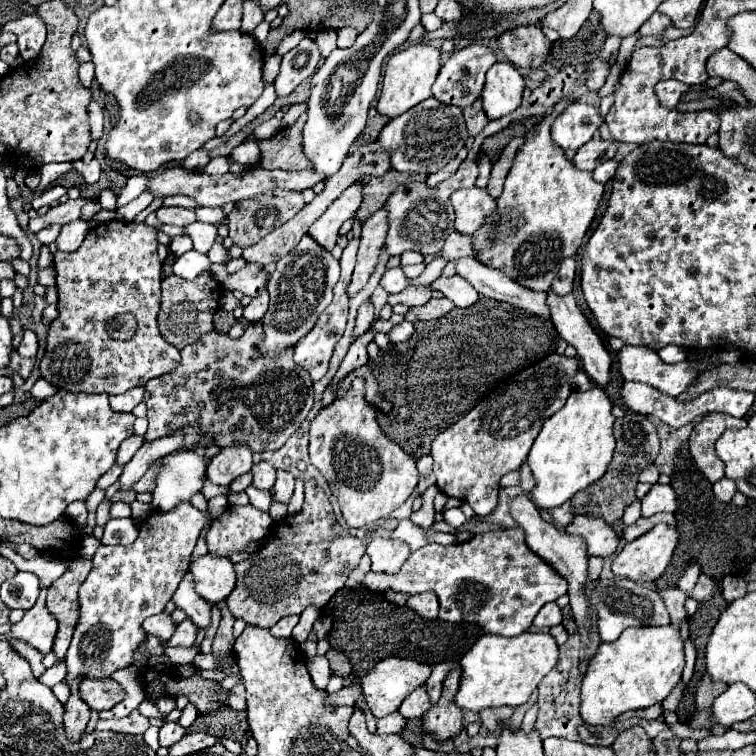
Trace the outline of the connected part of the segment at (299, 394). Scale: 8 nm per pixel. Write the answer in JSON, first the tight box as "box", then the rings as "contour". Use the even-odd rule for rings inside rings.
{"box":[144,324,314,452],"contour":[[[250,324],[246,332],[240,338],[230,338],[228,334],[208,332],[200,336],[194,344],[188,344],[182,350],[180,364],[154,380],[150,380],[144,388],[144,402],[148,406],[148,432],[146,440],[156,440],[160,436],[168,436],[168,432],[174,432],[176,428],[182,428],[186,424],[200,424],[206,432],[206,438],[196,446],[210,446],[218,444],[222,448],[232,444],[246,444],[252,452],[264,452],[264,450],[278,450],[284,446],[284,442],[300,428],[300,424],[306,420],[312,404],[314,404],[314,388],[308,372],[300,368],[292,360],[294,348],[288,348],[280,360],[268,360],[258,350],[258,342],[264,338],[262,324]],[[258,360],[262,360],[266,366],[258,366]]]}

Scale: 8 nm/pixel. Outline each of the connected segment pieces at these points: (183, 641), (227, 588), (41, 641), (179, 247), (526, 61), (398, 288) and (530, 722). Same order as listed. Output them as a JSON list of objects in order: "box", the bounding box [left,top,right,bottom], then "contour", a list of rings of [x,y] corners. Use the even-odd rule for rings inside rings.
[{"box":[168,620,196,646],"contour":[[[184,620],[178,624],[172,640],[168,640],[168,646],[192,646],[196,640],[196,626],[190,620]]]},{"box":[190,554,236,604],"contour":[[[206,554],[190,564],[190,572],[196,580],[196,592],[210,604],[226,600],[236,586],[236,570],[228,558]]]},{"box":[12,598,58,654],"contour":[[[38,598],[36,606],[30,608],[24,618],[12,626],[12,636],[28,642],[42,654],[48,654],[54,646],[54,638],[58,632],[58,620],[52,616],[44,604],[44,600]]]},{"box":[170,236,192,256],"contour":[[[176,236],[174,242],[170,244],[170,252],[172,252],[174,256],[182,256],[182,254],[188,252],[188,250],[192,250],[192,240],[190,240],[190,236]]]},{"box":[498,24,550,68],"contour":[[[530,24],[530,26],[518,26],[514,30],[504,32],[498,38],[498,46],[504,52],[504,56],[508,58],[508,62],[512,62],[516,68],[540,68],[548,54],[550,54],[550,40],[546,40],[542,28],[538,24]]]},{"box":[380,268,408,294],"contour":[[[392,268],[392,270],[386,270],[386,274],[384,274],[382,280],[380,280],[380,286],[382,286],[388,294],[402,292],[402,290],[408,286],[408,278],[404,276],[402,268]]]},{"box":[521,703,538,733],"contour":[[[535,703],[525,714],[521,728],[526,733],[530,733],[534,729],[534,724],[536,721],[536,716],[538,713],[538,705]]]}]

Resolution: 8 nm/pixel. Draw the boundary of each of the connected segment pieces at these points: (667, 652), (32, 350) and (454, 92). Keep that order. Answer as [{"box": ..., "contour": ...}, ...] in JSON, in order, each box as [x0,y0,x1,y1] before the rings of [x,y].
[{"box":[582,624,684,726],"contour":[[[672,624],[628,628],[616,642],[602,642],[582,680],[582,720],[592,726],[608,726],[628,710],[660,704],[680,682],[684,664],[684,640]]]},{"box":[18,330,38,358],"contour":[[[26,330],[24,338],[22,338],[20,346],[18,346],[18,354],[22,358],[34,358],[36,352],[38,352],[38,338],[36,338],[36,334],[32,330]]]},{"box":[432,44,496,108],"contour":[[[472,44],[472,46],[466,46],[462,50],[452,52],[452,56],[442,66],[442,70],[440,70],[440,74],[432,86],[434,98],[444,102],[444,104],[458,106],[458,108],[470,106],[482,94],[486,72],[494,62],[496,62],[496,54],[488,46],[480,46],[480,44]]]}]

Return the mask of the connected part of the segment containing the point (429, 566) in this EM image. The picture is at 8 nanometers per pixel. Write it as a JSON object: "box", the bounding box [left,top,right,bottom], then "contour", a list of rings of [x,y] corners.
{"box":[366,528,568,636],"contour":[[[504,528],[496,532],[486,532],[486,534],[476,534],[466,542],[458,542],[452,546],[442,546],[442,544],[426,544],[424,548],[412,552],[412,556],[406,560],[402,570],[394,576],[388,574],[374,574],[370,572],[366,576],[366,586],[374,592],[384,592],[384,590],[394,590],[394,592],[404,592],[404,594],[420,594],[426,590],[432,590],[438,600],[440,600],[440,620],[444,622],[474,622],[480,624],[484,632],[500,634],[500,636],[518,636],[526,632],[538,614],[538,610],[560,598],[566,590],[568,584],[566,580],[556,574],[550,564],[546,564],[540,556],[536,556],[524,540],[524,530],[522,528]]]}

